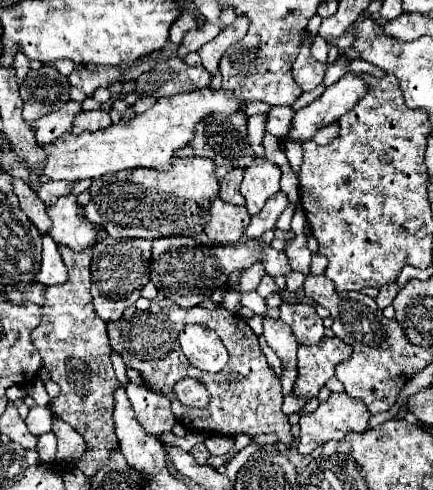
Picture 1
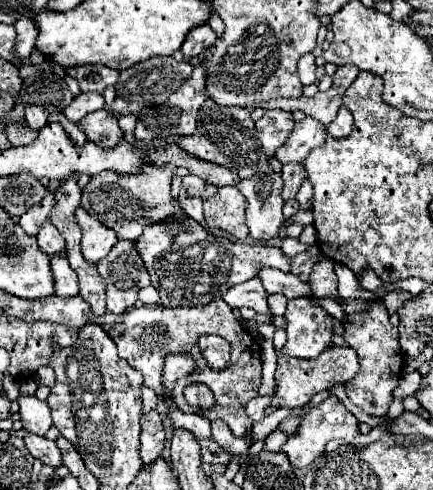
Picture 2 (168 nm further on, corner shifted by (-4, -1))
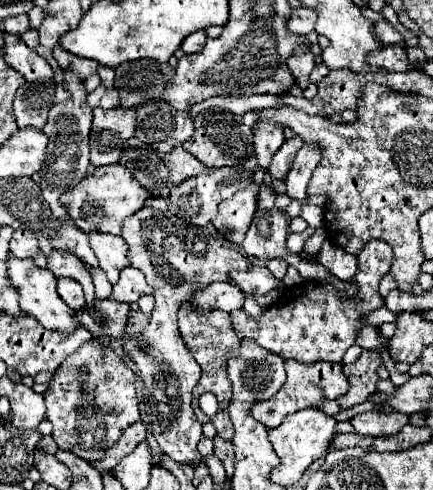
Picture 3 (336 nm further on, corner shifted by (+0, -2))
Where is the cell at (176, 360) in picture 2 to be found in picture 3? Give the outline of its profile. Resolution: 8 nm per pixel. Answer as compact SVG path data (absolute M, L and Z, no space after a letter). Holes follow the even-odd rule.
M143 207L137 211L137 215L129 215L129 219L125 219L121 237L129 245L131 265L141 269L147 277L147 283L155 289L155 309L149 325L141 333L125 337L121 347L125 357L129 357L129 361L139 369L143 383L139 401L145 405L147 423L159 447L171 459L197 467L201 463L197 453L201 423L191 407L191 391L201 377L201 367L193 355L189 355L189 349L177 331L177 311L179 305L195 291L215 281L229 281L229 271L251 267L251 261L239 251L219 245L211 235L205 235L203 239L201 227L193 227L175 215L149 207Z

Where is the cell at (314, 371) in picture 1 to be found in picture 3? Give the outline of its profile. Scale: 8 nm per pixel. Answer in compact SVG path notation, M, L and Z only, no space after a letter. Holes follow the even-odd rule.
M285 361L285 371L287 371L287 381L279 389L279 393L273 399L261 401L253 407L253 417L259 423L263 423L267 429L275 429L277 425L283 423L283 419L287 415L291 415L299 409L307 409L307 407L319 409L323 405L323 401L331 401L331 399L337 399L337 397L345 395L347 387L349 387L347 377L343 375L339 363L319 361L319 363L305 365L305 363L299 363L299 361Z

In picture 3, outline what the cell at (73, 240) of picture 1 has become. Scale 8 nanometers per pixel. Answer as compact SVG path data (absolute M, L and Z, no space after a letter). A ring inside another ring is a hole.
M89 233L89 241L99 259L99 267L105 271L107 279L115 285L121 269L125 265L127 267L131 265L125 241L119 235L109 235L109 233Z

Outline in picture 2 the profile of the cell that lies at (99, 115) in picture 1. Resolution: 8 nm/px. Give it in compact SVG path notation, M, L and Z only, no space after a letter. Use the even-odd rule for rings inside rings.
M95 110L89 116L85 116L79 122L81 130L85 130L85 136L93 142L97 142L103 148L111 148L121 140L121 128L117 124L117 118L109 114L107 110Z

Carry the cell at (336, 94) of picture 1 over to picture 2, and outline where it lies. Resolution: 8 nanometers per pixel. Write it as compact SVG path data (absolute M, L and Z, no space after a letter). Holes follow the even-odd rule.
M305 116L303 120L295 122L289 138L285 140L285 144L281 148L277 148L275 156L283 164L303 162L313 148L323 144L325 136L327 136L327 126L323 122L317 122L315 118Z

